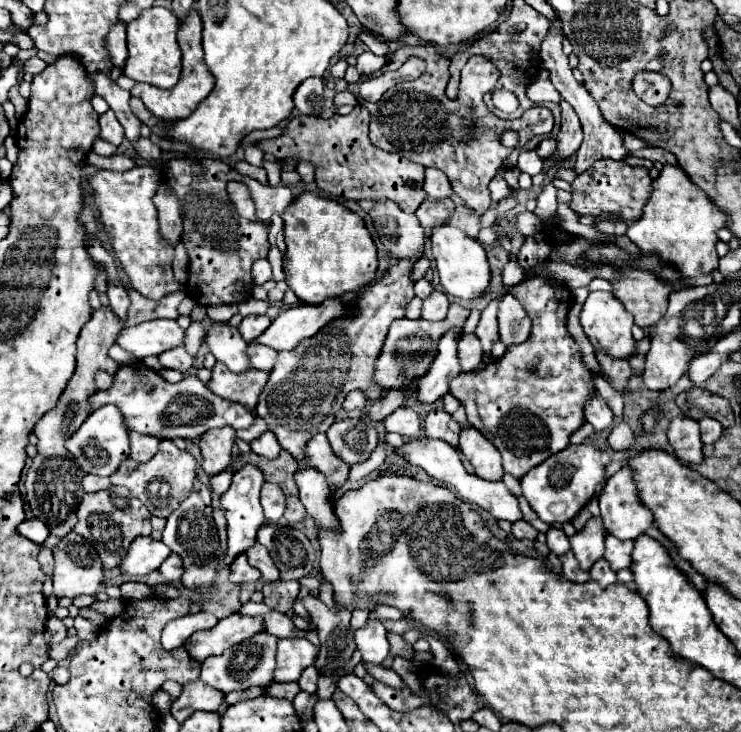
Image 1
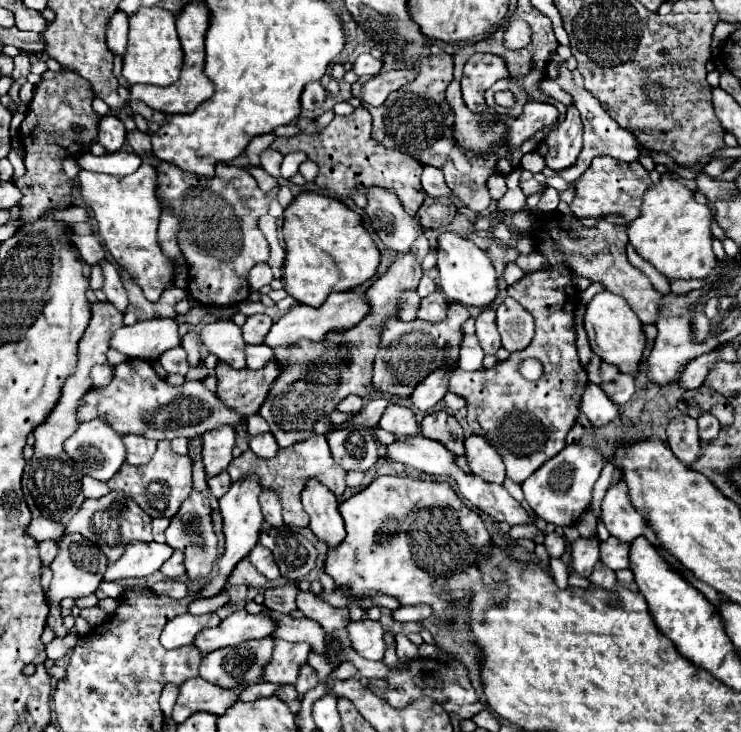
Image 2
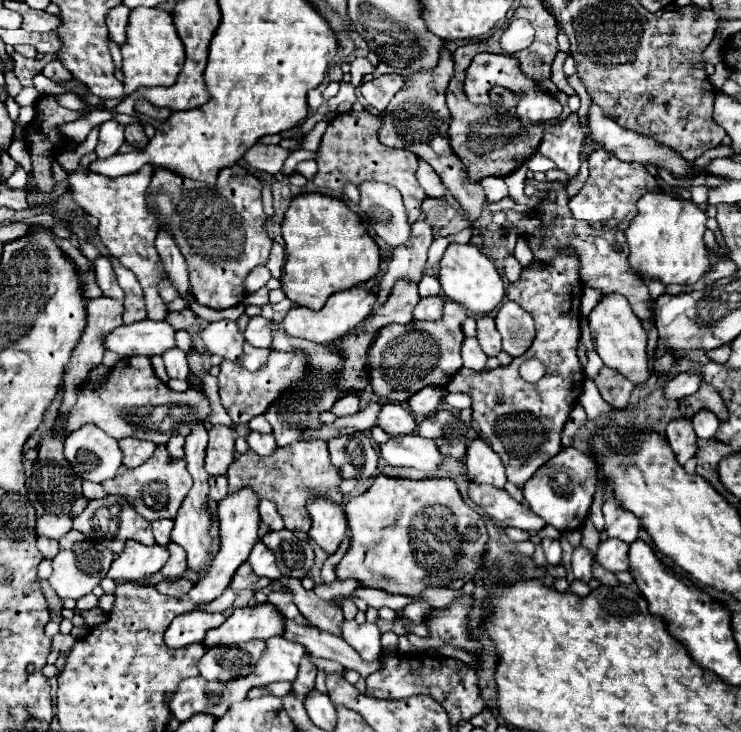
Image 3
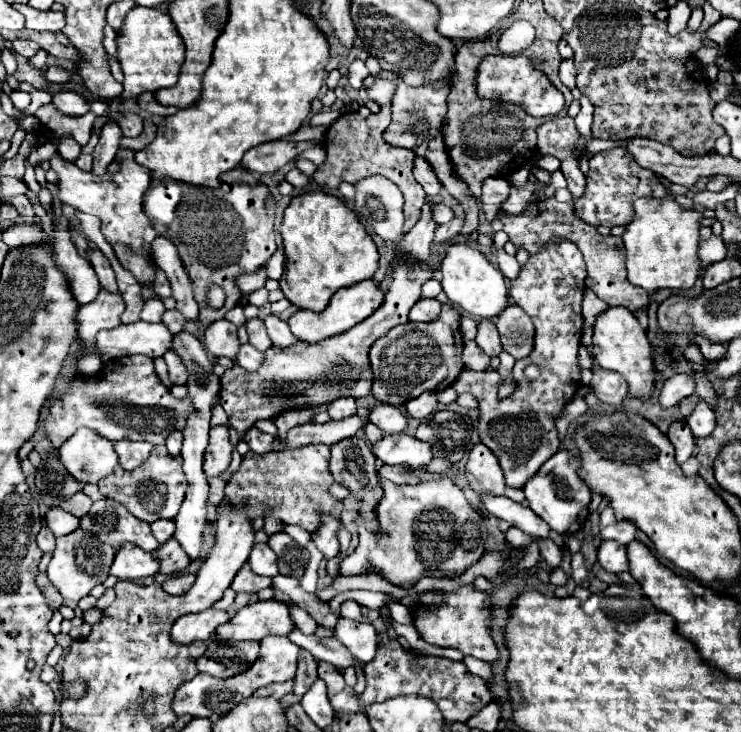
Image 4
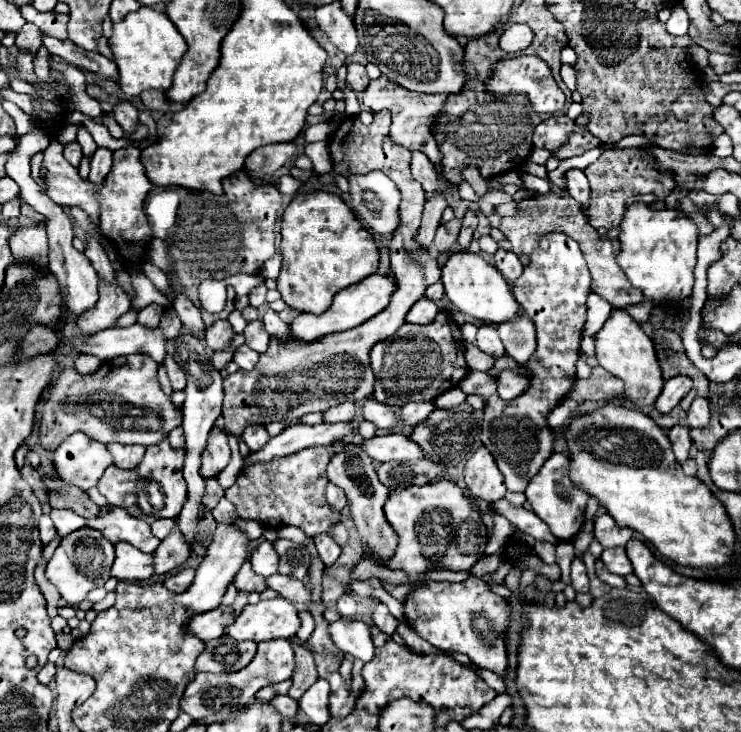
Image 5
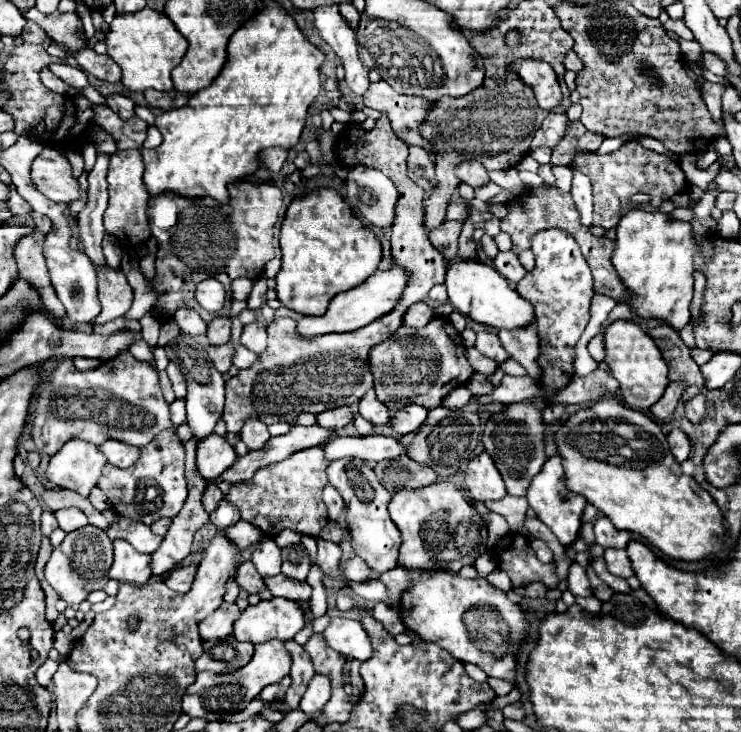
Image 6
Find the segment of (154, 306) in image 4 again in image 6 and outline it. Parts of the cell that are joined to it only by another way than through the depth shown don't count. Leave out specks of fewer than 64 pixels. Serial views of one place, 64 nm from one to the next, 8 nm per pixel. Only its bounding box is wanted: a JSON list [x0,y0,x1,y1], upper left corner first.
[140,312,160,352]

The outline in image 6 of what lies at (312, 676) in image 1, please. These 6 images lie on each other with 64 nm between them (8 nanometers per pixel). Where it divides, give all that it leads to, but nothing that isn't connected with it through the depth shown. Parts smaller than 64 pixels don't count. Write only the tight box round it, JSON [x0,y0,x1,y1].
[282,640,314,710]

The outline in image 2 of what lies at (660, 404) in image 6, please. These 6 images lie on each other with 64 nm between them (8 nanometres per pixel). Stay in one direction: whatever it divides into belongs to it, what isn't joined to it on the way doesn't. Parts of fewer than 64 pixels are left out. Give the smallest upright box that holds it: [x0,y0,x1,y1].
[676,350,718,390]

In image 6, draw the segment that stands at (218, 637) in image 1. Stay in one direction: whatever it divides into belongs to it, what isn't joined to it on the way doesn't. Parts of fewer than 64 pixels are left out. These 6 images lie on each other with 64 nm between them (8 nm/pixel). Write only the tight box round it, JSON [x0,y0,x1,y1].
[234,598,304,642]

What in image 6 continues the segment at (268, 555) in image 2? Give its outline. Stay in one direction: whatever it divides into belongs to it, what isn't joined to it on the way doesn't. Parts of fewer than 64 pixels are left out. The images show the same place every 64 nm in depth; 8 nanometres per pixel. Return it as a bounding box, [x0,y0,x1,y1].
[252,538,282,576]

